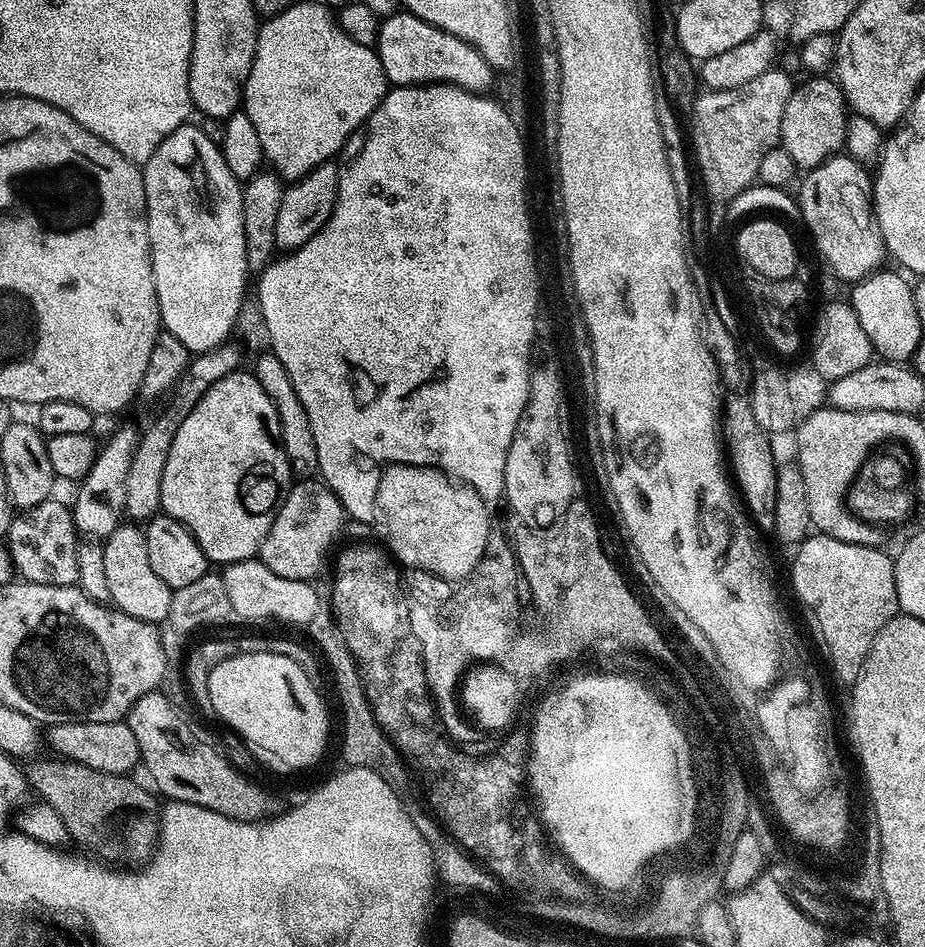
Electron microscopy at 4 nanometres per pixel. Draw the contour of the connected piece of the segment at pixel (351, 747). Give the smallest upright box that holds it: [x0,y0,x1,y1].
[306,603,405,786]

